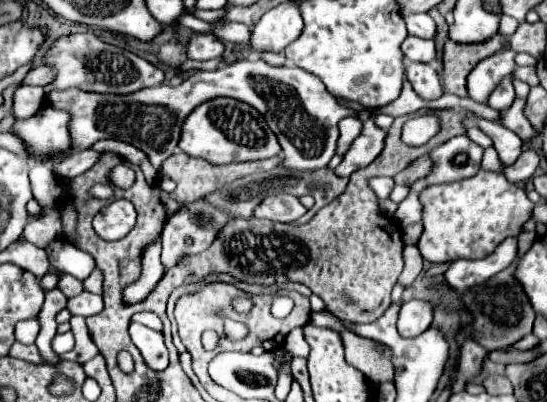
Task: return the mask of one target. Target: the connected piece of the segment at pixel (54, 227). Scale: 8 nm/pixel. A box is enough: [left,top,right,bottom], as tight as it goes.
[23,208,61,248]

